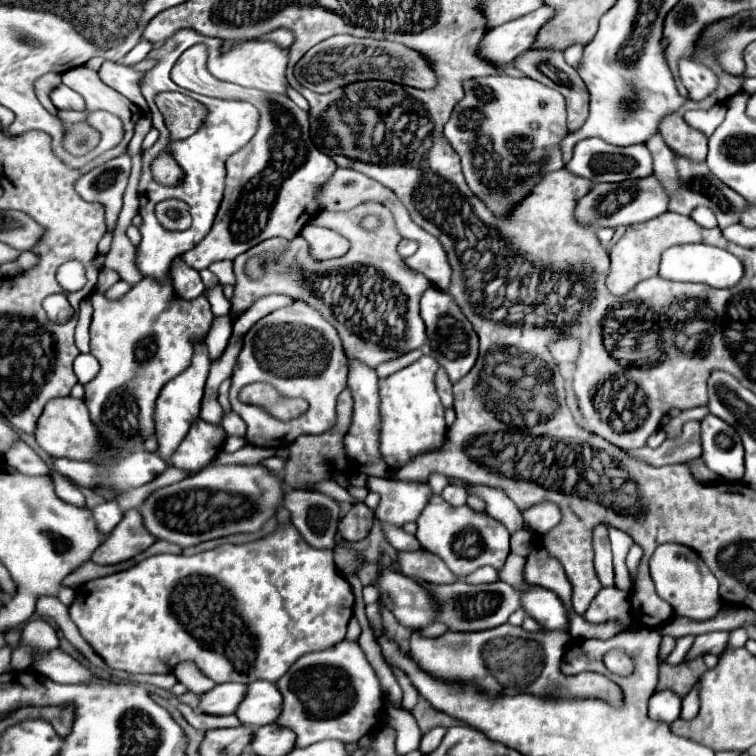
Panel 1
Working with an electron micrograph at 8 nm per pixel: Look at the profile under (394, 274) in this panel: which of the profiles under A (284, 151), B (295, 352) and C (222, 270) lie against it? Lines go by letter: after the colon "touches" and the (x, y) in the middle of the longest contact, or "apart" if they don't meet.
A: touches (254, 246)
B: touches (327, 322)
C: touches (234, 274)

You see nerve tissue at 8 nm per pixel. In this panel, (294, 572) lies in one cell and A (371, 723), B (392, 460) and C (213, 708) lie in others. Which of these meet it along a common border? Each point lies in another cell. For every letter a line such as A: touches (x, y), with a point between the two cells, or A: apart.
A: touches (304, 654)
B: apart
C: touches (233, 682)

